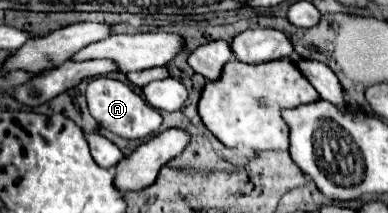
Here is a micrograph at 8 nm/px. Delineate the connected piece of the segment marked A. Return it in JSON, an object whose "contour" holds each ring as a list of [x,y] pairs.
{"contour":[[[94,78],[86,88],[86,98],[88,98],[90,114],[96,118],[96,122],[122,138],[128,138],[128,140],[146,138],[146,136],[158,132],[158,128],[162,124],[160,112],[154,106],[146,104],[146,100],[142,96],[138,96],[130,86],[126,86],[118,80]]]}

